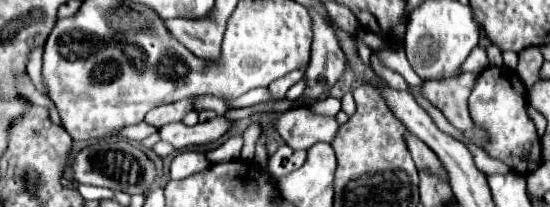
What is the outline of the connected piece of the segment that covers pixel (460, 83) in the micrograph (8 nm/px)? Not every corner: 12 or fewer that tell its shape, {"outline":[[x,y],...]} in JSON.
{"outline":[[475,73],[425,81],[423,95],[475,147],[485,129],[467,111]]}

